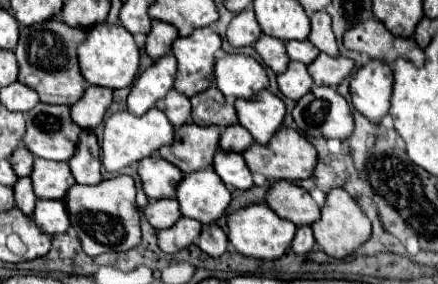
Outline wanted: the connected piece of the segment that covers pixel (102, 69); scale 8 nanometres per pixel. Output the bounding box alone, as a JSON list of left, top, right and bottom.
[79,23,139,89]

